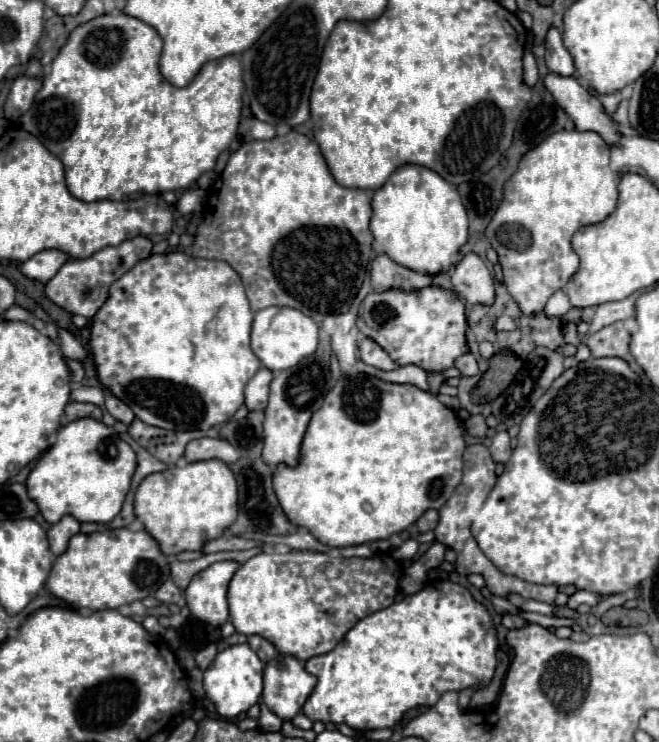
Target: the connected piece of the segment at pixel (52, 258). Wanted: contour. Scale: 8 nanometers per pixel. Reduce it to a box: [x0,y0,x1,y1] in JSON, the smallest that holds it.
[21,249,67,283]

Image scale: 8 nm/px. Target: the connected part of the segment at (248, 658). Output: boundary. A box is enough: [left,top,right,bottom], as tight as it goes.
[203,643,263,717]

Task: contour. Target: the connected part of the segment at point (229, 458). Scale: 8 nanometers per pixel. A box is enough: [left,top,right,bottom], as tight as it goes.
[185,439,239,465]

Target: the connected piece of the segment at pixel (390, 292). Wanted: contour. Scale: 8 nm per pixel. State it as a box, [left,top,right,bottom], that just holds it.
[357,289,469,373]

